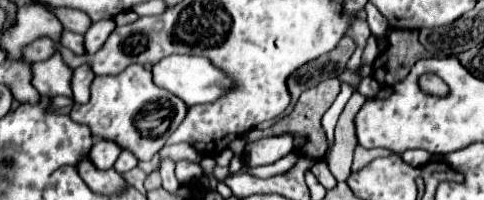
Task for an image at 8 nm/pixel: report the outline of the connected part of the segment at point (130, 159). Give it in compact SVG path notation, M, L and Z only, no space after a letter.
M123 150L123 152L121 152L121 156L117 158L117 162L115 162L115 166L113 166L113 168L115 168L119 174L123 174L123 172L127 172L127 170L135 168L135 166L137 166L137 162L139 162L139 160L135 160L135 154L133 154L133 152Z

